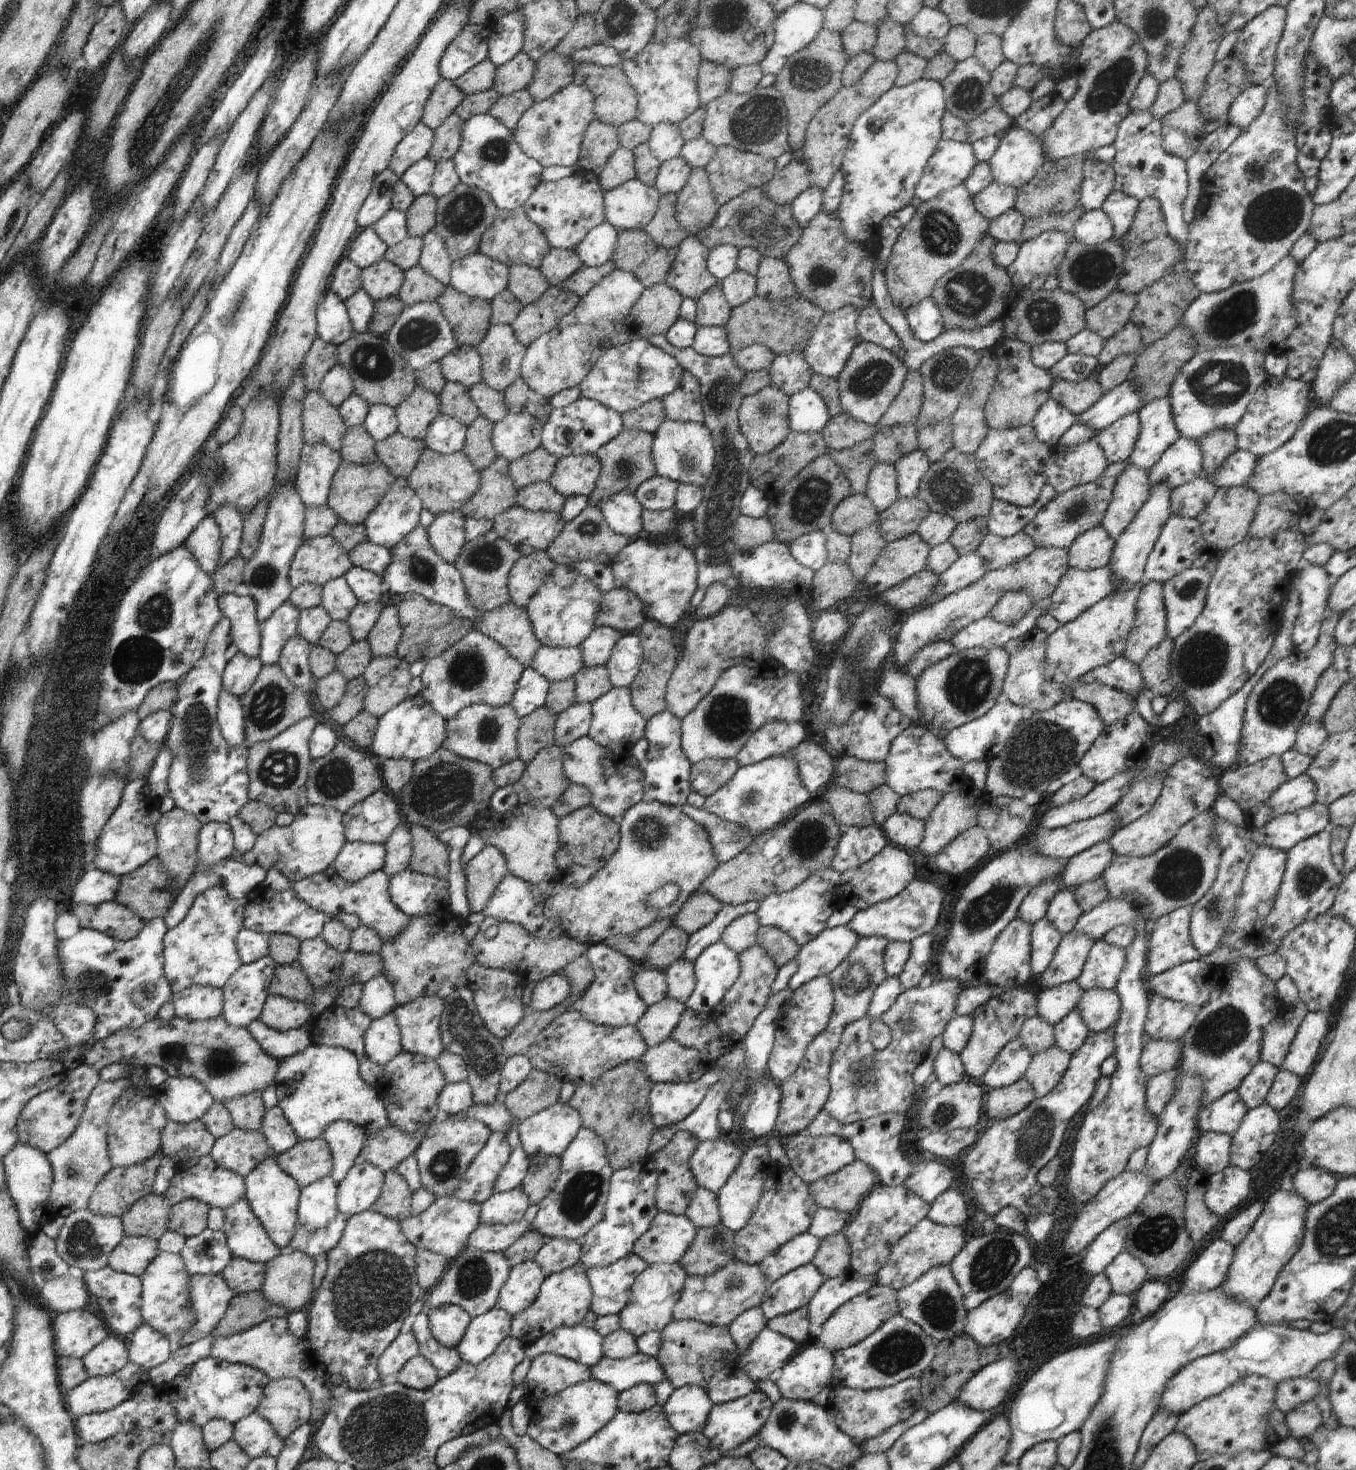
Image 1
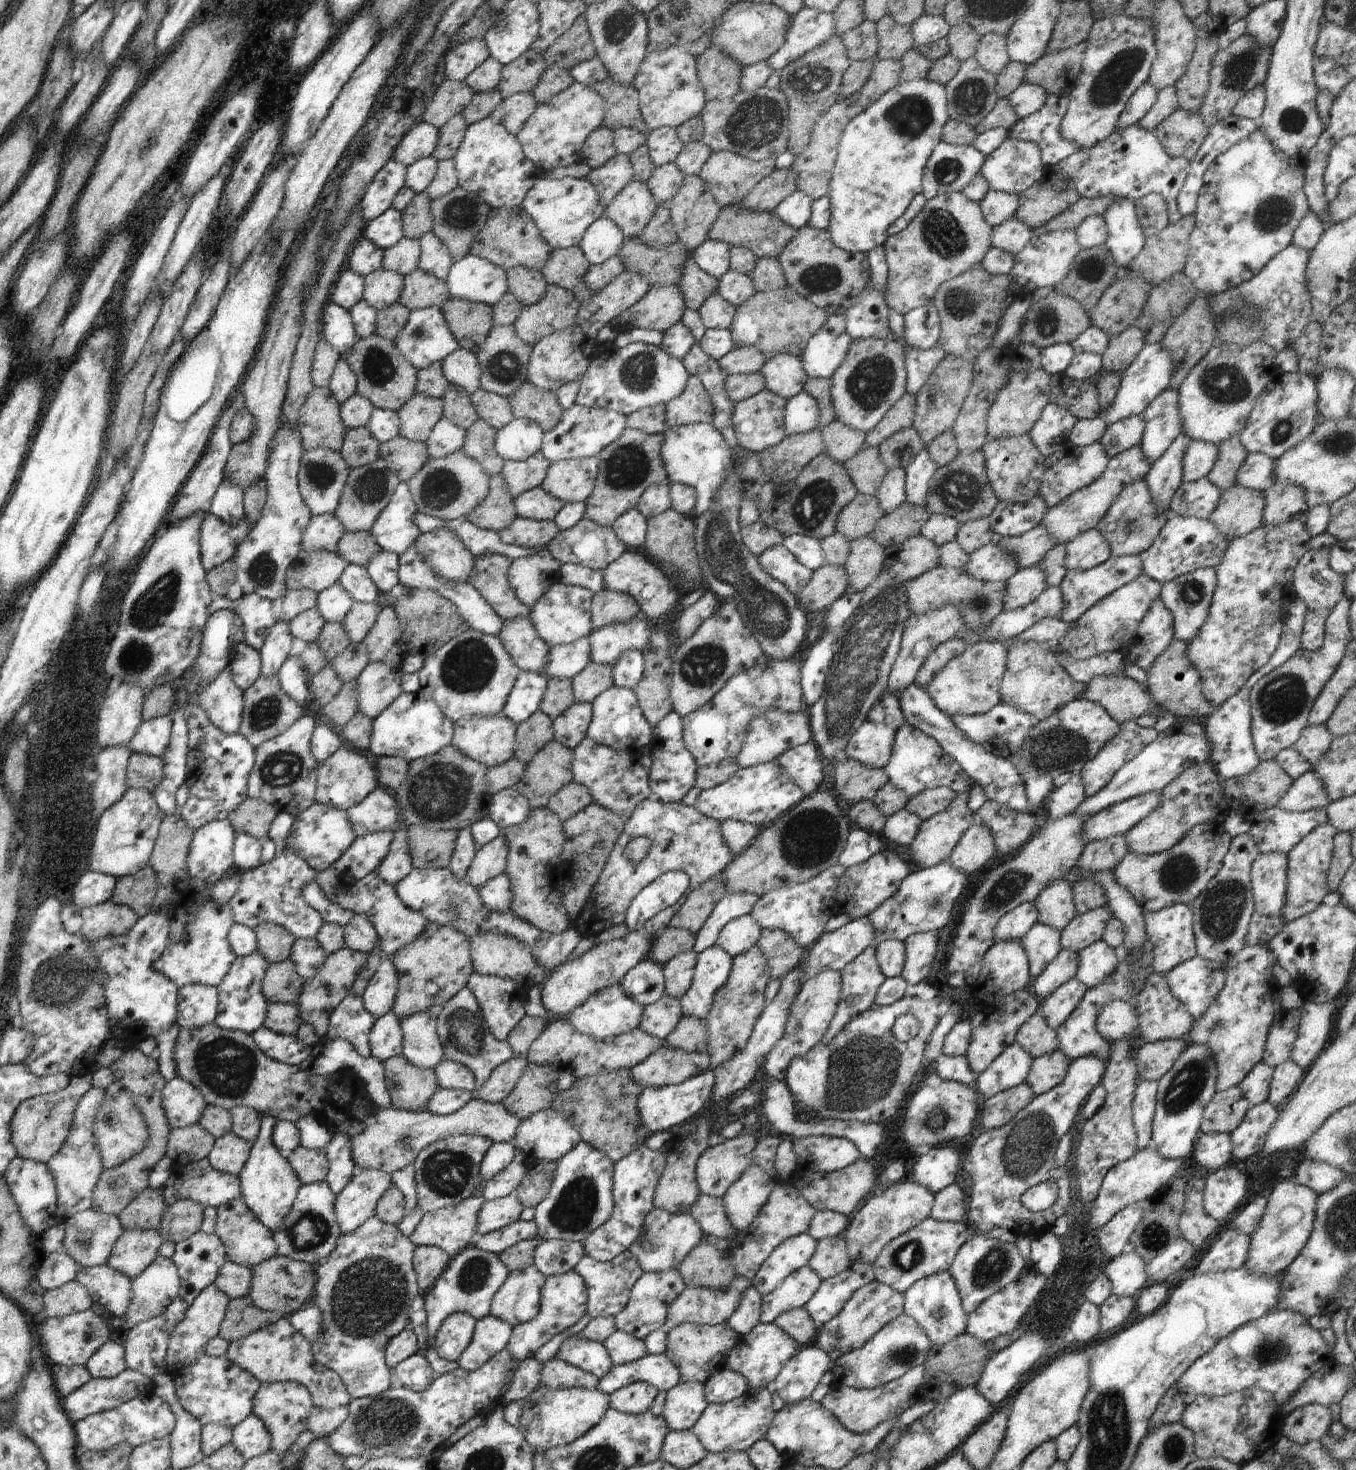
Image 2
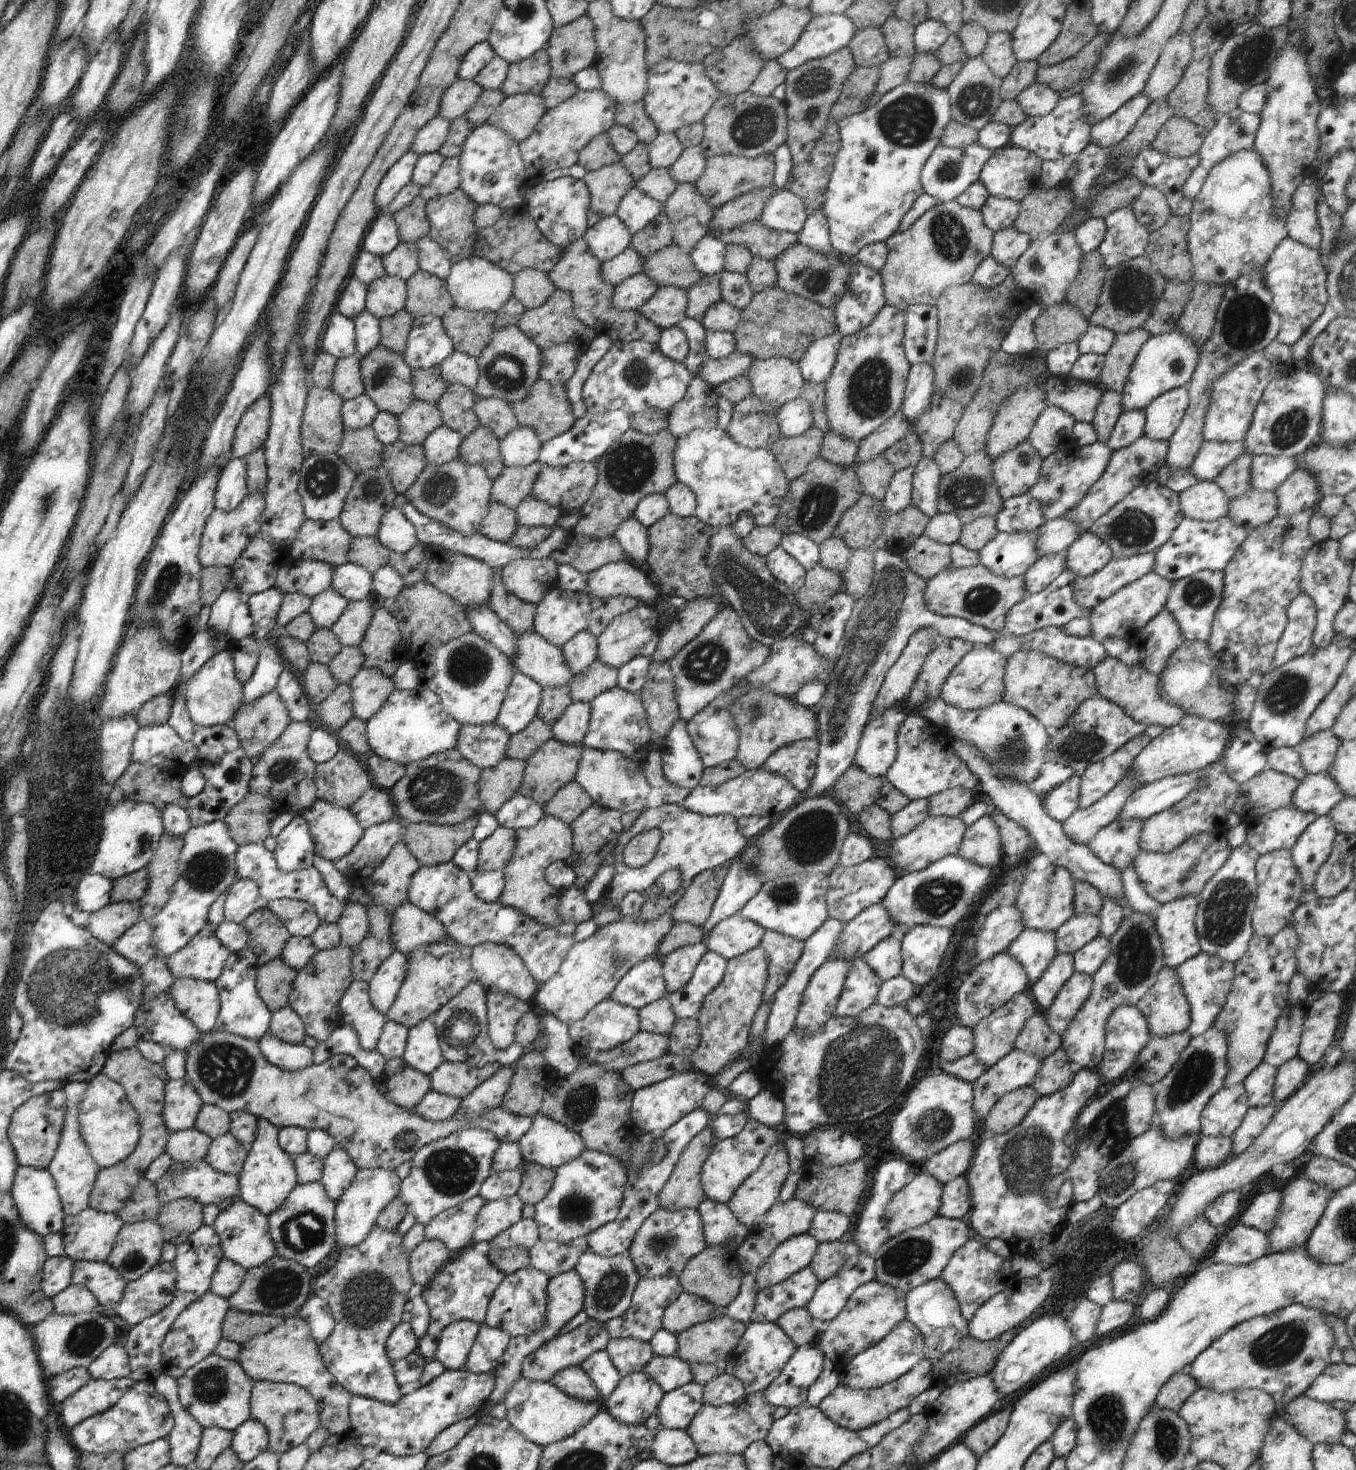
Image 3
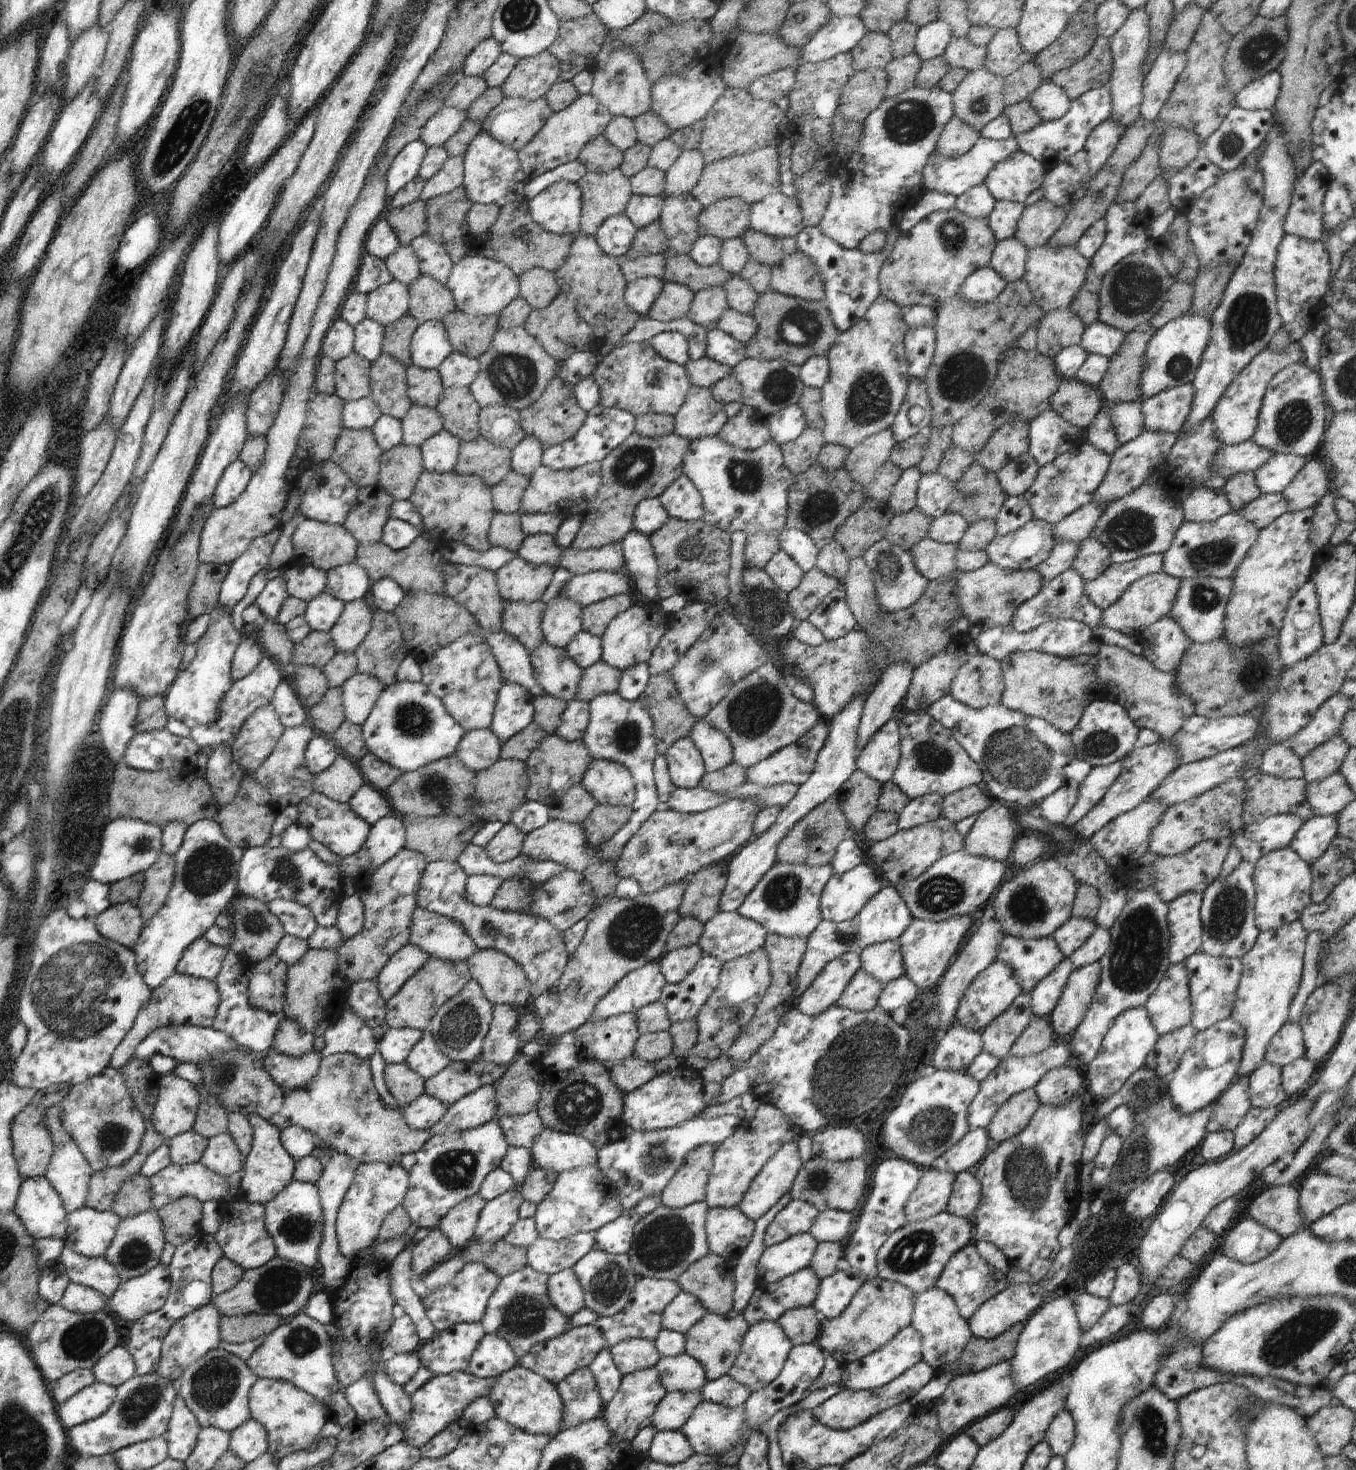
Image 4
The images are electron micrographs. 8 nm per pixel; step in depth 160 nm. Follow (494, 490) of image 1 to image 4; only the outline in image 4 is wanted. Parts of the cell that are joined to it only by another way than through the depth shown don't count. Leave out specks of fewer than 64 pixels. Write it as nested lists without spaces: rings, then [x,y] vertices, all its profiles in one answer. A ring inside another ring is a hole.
[[[496,512],[492,517],[488,531],[488,540],[492,547],[502,547],[517,553],[526,538],[521,527],[521,514]]]

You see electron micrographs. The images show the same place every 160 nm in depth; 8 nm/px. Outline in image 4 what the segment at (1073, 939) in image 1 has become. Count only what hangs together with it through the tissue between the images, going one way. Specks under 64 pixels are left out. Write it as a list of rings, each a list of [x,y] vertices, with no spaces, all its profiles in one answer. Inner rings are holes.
[[[1064,957],[1048,976],[1045,976],[1028,992],[1031,996],[1034,1015],[1048,1018],[1052,1010],[1056,1008],[1062,989],[1073,970],[1073,964],[1069,957]]]

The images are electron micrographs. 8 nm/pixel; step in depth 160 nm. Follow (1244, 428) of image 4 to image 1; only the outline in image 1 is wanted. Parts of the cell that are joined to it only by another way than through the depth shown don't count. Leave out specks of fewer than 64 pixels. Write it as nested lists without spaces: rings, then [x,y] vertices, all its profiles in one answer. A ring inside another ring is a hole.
[[[1215,348],[1196,353],[1173,378],[1168,391],[1172,416],[1181,436],[1199,439],[1216,429],[1233,428],[1244,416],[1254,391],[1266,379],[1265,355],[1250,348]]]

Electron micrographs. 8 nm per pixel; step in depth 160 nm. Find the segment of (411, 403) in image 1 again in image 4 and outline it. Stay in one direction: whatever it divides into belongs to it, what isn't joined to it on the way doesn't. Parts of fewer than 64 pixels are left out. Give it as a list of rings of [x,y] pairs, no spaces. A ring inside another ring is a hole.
[[[414,405],[401,420],[403,443],[419,447],[443,429],[443,419],[437,409]]]

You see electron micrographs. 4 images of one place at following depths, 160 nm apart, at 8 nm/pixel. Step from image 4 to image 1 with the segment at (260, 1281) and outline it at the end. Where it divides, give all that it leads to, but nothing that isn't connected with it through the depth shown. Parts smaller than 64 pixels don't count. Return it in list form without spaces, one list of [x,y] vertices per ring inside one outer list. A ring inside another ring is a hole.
[[[284,1251],[265,1264],[265,1279],[260,1292],[271,1303],[283,1306],[287,1311],[307,1310],[314,1296],[313,1274],[315,1261],[300,1251]]]

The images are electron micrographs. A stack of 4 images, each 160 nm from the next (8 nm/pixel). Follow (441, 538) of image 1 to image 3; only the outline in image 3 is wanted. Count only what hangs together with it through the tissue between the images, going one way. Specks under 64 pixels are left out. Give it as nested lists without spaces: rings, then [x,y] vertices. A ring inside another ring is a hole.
[[[422,544],[422,546],[424,546],[425,552],[426,581],[463,604],[466,608],[477,607],[482,603],[487,604],[489,592],[492,588],[491,580],[493,579],[493,568],[489,564],[449,551],[447,548],[438,545]]]

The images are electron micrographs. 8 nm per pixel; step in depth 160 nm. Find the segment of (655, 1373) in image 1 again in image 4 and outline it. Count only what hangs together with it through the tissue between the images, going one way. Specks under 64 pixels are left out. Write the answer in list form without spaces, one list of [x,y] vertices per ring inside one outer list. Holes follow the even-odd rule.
[[[689,1354],[660,1357],[653,1366],[667,1392],[696,1392],[708,1382],[705,1368]]]

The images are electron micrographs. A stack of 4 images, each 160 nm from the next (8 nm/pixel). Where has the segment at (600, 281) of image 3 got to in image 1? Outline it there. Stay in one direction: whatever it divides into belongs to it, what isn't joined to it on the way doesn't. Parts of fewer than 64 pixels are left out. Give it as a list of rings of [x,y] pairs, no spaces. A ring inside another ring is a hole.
[[[550,247],[545,257],[542,257],[539,271],[545,276],[552,287],[558,287],[570,275],[584,267],[576,250],[557,249]]]

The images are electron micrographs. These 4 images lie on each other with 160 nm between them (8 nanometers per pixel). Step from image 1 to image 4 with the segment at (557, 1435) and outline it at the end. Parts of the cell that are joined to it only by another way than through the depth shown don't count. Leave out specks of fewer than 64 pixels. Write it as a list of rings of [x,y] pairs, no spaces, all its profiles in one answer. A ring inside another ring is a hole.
[[[516,1364],[499,1375],[488,1398],[498,1417],[527,1433],[553,1437],[563,1428],[563,1404],[557,1385],[522,1365]]]

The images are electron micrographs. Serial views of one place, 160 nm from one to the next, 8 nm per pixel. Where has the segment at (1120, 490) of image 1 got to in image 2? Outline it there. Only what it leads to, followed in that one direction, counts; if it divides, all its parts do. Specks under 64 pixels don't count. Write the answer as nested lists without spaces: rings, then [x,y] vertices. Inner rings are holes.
[[[1136,480],[1125,486],[1116,500],[1110,505],[1108,512],[1096,525],[1098,532],[1106,539],[1114,557],[1139,555],[1156,540],[1165,522],[1172,516],[1170,508],[1158,509],[1152,502],[1150,491],[1144,480]]]

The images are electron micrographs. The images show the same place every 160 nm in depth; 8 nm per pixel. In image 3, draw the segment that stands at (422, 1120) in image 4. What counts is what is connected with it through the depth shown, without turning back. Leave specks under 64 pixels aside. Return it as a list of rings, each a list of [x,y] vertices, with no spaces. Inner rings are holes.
[[[430,1090],[413,1111],[429,1121],[445,1121],[455,1115],[460,1105],[461,1099],[458,1097]]]

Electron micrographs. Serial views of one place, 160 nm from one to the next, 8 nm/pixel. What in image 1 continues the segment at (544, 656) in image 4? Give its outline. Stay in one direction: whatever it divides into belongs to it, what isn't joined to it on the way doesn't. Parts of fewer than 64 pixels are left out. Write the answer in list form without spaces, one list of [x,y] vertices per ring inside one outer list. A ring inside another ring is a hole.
[[[512,602],[481,613],[474,622],[474,629],[502,645],[524,668],[541,647],[532,627],[527,610]]]

